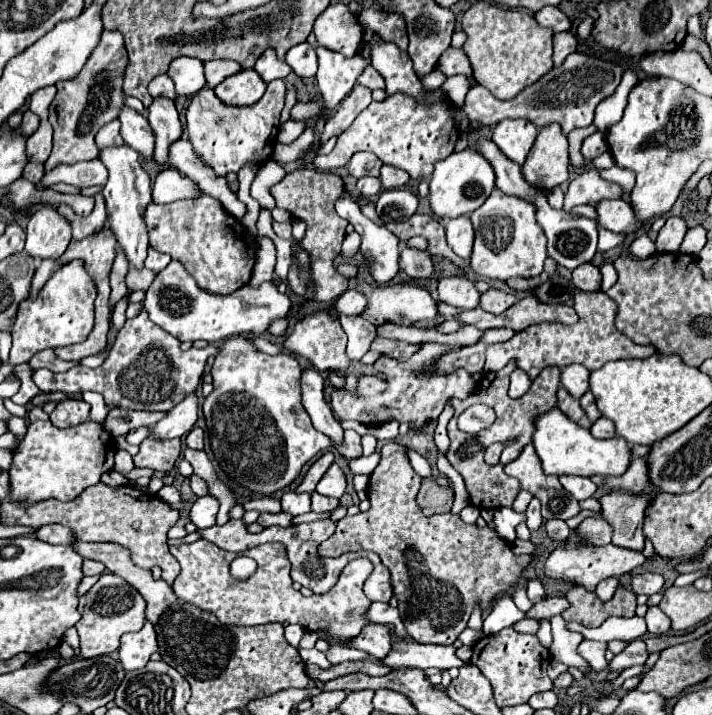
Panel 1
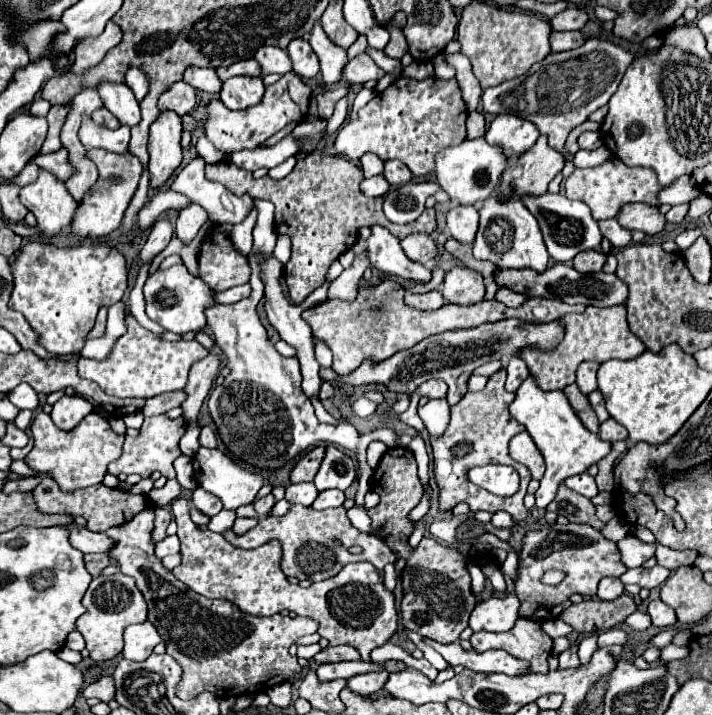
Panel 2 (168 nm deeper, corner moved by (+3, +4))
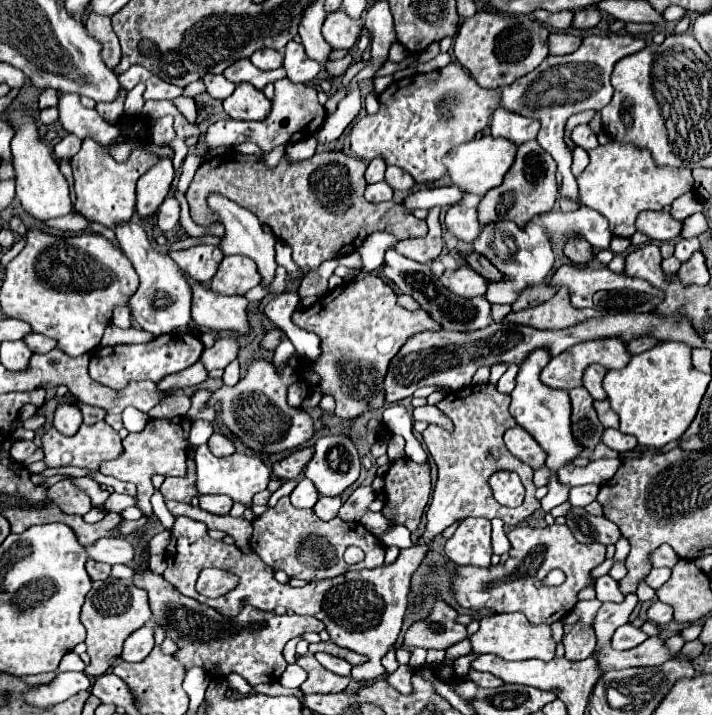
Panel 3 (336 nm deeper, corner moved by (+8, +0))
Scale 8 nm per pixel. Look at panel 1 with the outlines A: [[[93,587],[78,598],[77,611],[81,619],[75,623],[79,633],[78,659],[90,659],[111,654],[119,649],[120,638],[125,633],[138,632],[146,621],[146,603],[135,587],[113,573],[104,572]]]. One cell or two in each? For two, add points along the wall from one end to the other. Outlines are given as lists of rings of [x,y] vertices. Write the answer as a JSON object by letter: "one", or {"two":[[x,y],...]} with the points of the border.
{"A":"one"}

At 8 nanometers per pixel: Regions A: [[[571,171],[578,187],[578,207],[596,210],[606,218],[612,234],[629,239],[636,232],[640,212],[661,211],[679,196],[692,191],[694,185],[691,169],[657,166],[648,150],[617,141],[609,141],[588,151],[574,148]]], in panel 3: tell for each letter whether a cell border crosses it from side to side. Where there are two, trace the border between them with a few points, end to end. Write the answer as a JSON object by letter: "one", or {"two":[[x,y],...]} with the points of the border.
{"A":{"two":[[588,151],[588,163],[576,178]]}}

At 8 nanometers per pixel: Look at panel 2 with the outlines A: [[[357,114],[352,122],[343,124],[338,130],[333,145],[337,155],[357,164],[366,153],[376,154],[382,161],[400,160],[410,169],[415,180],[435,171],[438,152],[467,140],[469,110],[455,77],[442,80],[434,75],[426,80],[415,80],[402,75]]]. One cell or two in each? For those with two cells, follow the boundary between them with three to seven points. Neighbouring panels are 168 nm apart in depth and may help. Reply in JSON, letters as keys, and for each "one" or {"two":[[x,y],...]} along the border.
{"A":"one"}

